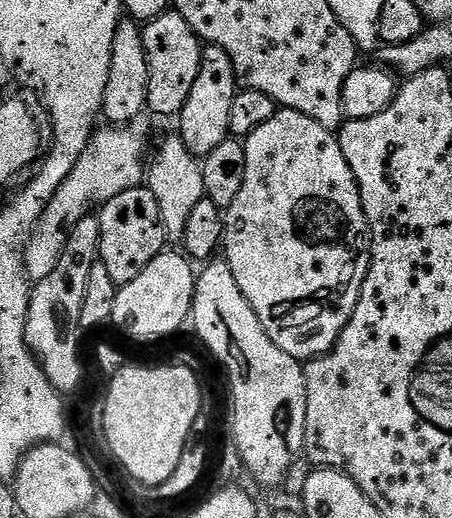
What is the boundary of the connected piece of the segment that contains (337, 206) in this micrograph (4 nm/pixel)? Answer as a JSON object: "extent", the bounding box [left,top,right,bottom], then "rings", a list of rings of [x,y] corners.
{"extent":[224,108,370,360],"rings":[[[285,108],[279,109],[277,114],[272,116],[256,132],[252,132],[244,140],[246,148],[246,167],[244,168],[244,185],[236,200],[232,200],[230,206],[225,207],[224,221],[226,232],[224,235],[224,261],[232,268],[232,276],[236,276],[236,284],[240,284],[240,292],[244,292],[244,300],[252,304],[252,312],[264,324],[264,332],[288,356],[299,360],[321,358],[327,354],[338,343],[338,338],[344,332],[348,320],[358,303],[358,297],[362,291],[362,285],[366,279],[366,273],[370,267],[370,240],[366,229],[366,217],[358,191],[358,181],[354,179],[352,168],[348,168],[348,160],[344,160],[344,152],[338,143],[338,135],[333,130],[316,124],[308,116],[304,116],[295,110]]]}

